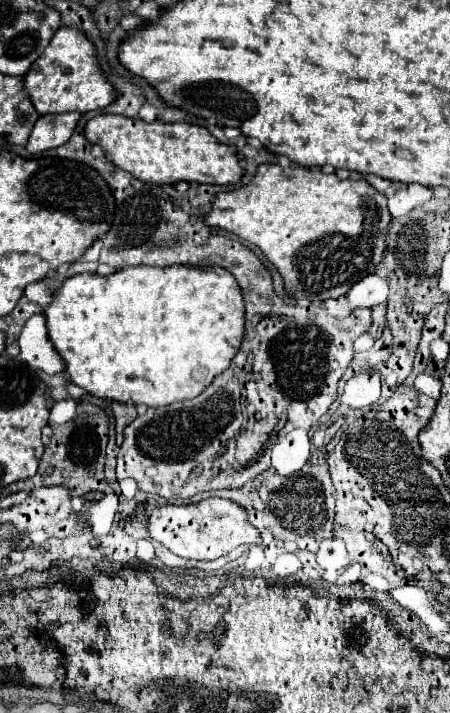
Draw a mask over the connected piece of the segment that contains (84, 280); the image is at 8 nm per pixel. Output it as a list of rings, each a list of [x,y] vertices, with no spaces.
[[[133,266],[117,270],[109,276],[99,274],[75,274],[67,278],[59,292],[55,292],[53,302],[45,308],[49,338],[55,344],[57,352],[67,364],[67,378],[85,388],[91,396],[97,398],[109,398],[115,402],[133,402],[133,404],[145,404],[145,406],[167,406],[179,400],[189,400],[199,396],[217,374],[221,374],[233,360],[235,352],[239,352],[239,344],[243,340],[243,326],[245,326],[245,302],[241,296],[241,288],[235,280],[235,276],[219,266],[213,268],[191,268],[191,266],[167,266],[167,268],[155,268],[155,266]]]

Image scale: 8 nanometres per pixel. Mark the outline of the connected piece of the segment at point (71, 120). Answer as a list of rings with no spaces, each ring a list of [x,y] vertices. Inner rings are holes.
[[[63,112],[63,114],[41,116],[33,126],[31,138],[27,142],[27,152],[39,154],[39,152],[65,144],[71,138],[81,116],[83,116],[81,112],[69,112],[69,114]]]

